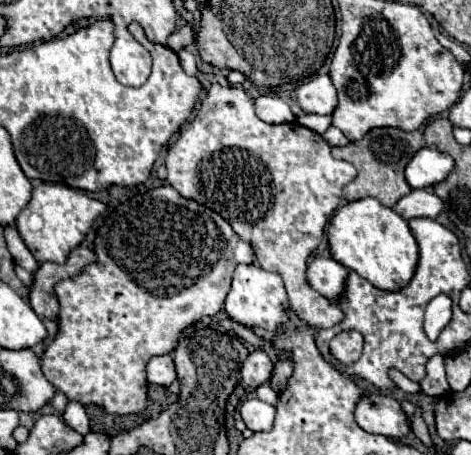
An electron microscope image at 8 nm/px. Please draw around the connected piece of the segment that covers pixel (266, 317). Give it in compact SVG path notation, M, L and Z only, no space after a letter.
M237 265L231 291L225 299L225 311L233 321L245 327L263 327L267 331L277 331L279 325L289 319L287 309L287 293L277 273L269 273L257 265Z

